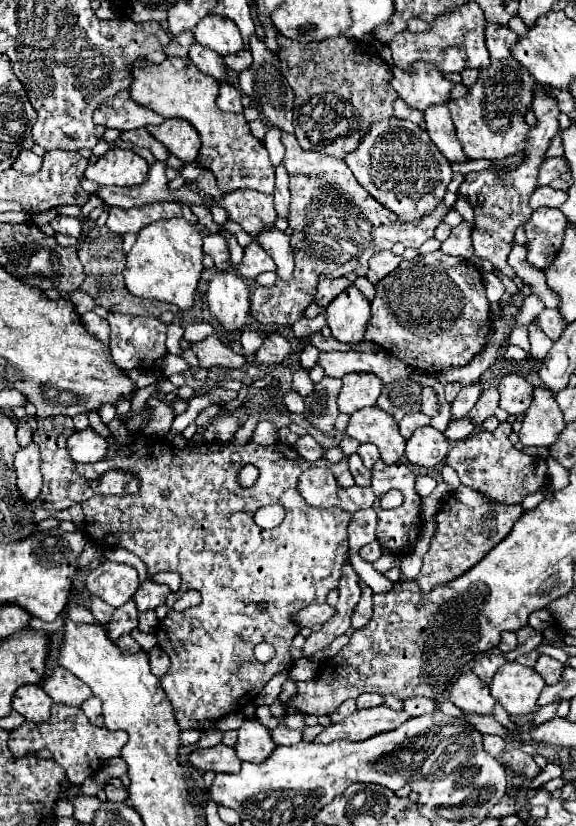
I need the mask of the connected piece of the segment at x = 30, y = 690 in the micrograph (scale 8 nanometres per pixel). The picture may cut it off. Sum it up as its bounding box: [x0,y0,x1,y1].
[13,685,53,723]

